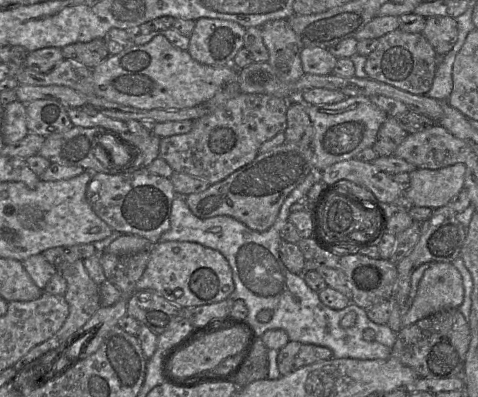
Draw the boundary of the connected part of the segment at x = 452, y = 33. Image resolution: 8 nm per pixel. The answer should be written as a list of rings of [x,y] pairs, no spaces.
[[[433,16],[426,19],[422,34],[438,56],[444,56],[458,38],[457,21],[448,16]]]

